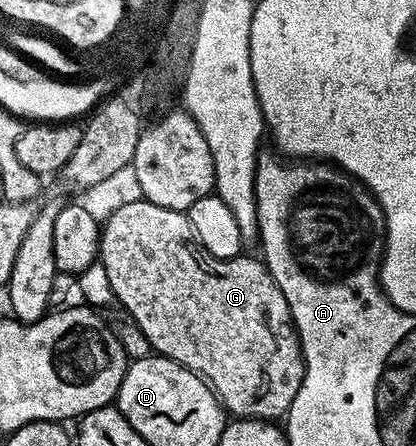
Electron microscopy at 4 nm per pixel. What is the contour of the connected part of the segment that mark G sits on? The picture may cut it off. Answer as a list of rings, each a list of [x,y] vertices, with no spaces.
[[[143,198],[135,199],[129,204],[118,205],[109,214],[108,221],[106,219],[103,221],[100,234],[98,263],[106,266],[106,275],[110,277],[110,286],[114,286],[117,305],[121,309],[124,307],[132,315],[129,316],[131,323],[136,324],[138,330],[142,330],[142,334],[146,334],[149,349],[155,355],[170,358],[174,362],[186,366],[192,372],[197,372],[210,385],[221,404],[224,405],[225,413],[245,420],[267,420],[269,422],[276,422],[287,417],[288,407],[294,402],[304,377],[304,355],[300,349],[300,335],[297,334],[296,328],[292,325],[290,306],[286,302],[282,290],[278,290],[278,286],[269,274],[263,259],[257,258],[255,255],[253,255],[254,257],[247,256],[247,254],[235,256],[232,260],[219,260],[213,256],[207,256],[197,244],[185,213],[166,210],[166,206],[154,206],[154,202]]]

